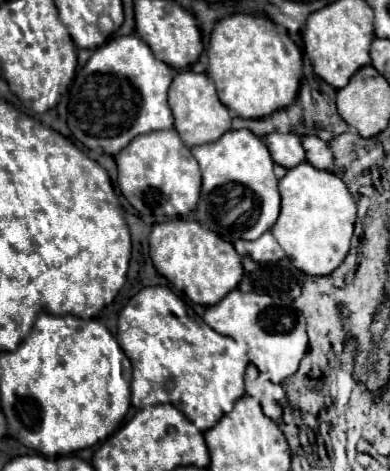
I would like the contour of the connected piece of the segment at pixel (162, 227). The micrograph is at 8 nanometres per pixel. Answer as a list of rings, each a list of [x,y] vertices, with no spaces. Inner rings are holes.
[[[175,218],[155,224],[149,234],[151,260],[159,274],[163,274],[177,290],[181,290],[191,302],[213,306],[237,288],[243,266],[241,256],[231,242],[219,238],[215,232],[203,228],[197,220]]]

